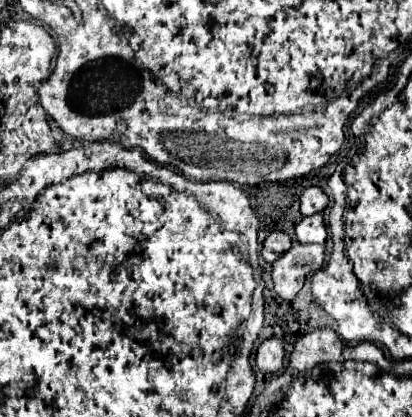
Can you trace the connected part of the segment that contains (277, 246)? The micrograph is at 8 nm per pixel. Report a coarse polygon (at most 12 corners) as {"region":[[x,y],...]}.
{"region":[[272,232],[262,246],[262,258],[276,262],[292,240],[284,232]]}

